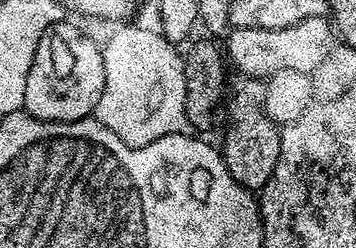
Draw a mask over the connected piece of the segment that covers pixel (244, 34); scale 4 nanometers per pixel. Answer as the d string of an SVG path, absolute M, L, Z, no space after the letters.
M307 17L302 23L287 25L287 29L233 27L223 39L224 54L245 77L267 77L271 73L279 73L279 69L299 69L299 73L311 73L319 69L334 45L335 28L326 17Z

